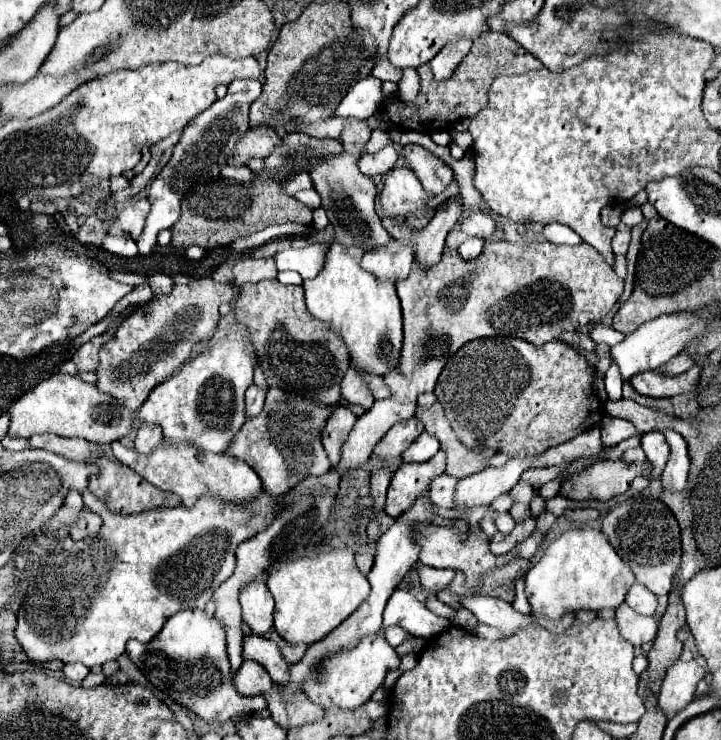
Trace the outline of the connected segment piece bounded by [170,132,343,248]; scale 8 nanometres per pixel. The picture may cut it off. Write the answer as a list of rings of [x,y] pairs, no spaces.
[[[291,132],[287,138],[283,138],[283,144],[275,148],[275,152],[265,158],[265,170],[257,174],[257,178],[249,184],[241,184],[235,180],[215,180],[209,184],[203,184],[193,190],[193,194],[187,194],[181,201],[182,211],[179,220],[171,226],[171,246],[177,248],[189,248],[189,246],[203,246],[203,248],[217,248],[217,246],[229,246],[235,238],[249,236],[253,232],[259,232],[271,224],[285,224],[285,222],[297,222],[297,224],[311,224],[313,210],[299,202],[297,198],[287,196],[281,190],[281,182],[293,176],[301,170],[315,168],[321,160],[331,158],[333,154],[339,154],[343,150],[341,140],[325,138],[317,140],[303,132]]]

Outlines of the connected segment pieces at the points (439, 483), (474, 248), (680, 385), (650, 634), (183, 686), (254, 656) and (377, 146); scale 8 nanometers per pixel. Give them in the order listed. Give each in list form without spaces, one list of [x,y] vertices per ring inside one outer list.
[[[447,474],[437,476],[431,482],[431,488],[429,488],[431,502],[441,506],[441,508],[453,508],[453,488],[455,488],[455,484],[457,484],[457,478],[451,478]]]
[[[467,238],[467,240],[457,248],[459,256],[465,258],[465,260],[473,260],[473,258],[477,258],[477,256],[481,254],[481,250],[483,250],[483,242],[477,240],[477,238]]]
[[[695,364],[689,372],[683,372],[679,376],[669,376],[661,370],[647,370],[633,376],[629,382],[639,394],[653,398],[661,398],[661,396],[671,398],[675,394],[685,394],[695,390],[699,384],[699,376],[701,376],[701,366]]]
[[[621,604],[615,614],[617,626],[621,636],[625,636],[627,642],[633,646],[641,646],[645,642],[655,640],[657,636],[657,620],[653,616],[641,616],[631,606]]]
[[[203,610],[177,612],[149,644],[127,644],[127,654],[157,690],[165,692],[173,702],[189,708],[205,722],[219,724],[267,708],[263,696],[245,698],[237,694],[225,648],[225,630]]]
[[[249,634],[243,638],[241,654],[245,660],[259,662],[271,674],[275,684],[285,684],[285,680],[289,680],[289,666],[285,664],[285,660],[279,654],[279,648],[277,648],[277,644],[273,644],[273,640]]]
[[[373,130],[371,140],[369,140],[369,144],[367,144],[367,150],[365,150],[365,152],[377,152],[377,150],[381,150],[387,142],[391,142],[391,134],[389,134],[389,132]]]

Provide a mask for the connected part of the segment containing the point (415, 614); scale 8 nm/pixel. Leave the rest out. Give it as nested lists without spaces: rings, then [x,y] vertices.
[[[399,588],[391,594],[383,614],[383,628],[395,624],[421,638],[437,636],[451,626],[445,618],[435,616],[431,610],[427,610],[427,606],[421,604],[415,596]]]

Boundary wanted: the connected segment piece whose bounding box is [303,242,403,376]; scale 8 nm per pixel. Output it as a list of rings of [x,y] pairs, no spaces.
[[[337,242],[329,246],[329,256],[325,268],[313,280],[305,280],[305,300],[309,312],[329,324],[329,328],[341,336],[345,342],[351,366],[359,372],[369,372],[375,376],[385,376],[391,370],[397,370],[403,346],[403,324],[401,324],[401,306],[393,284],[381,284],[375,276],[369,276],[359,266],[363,252],[361,248],[345,248]]]

